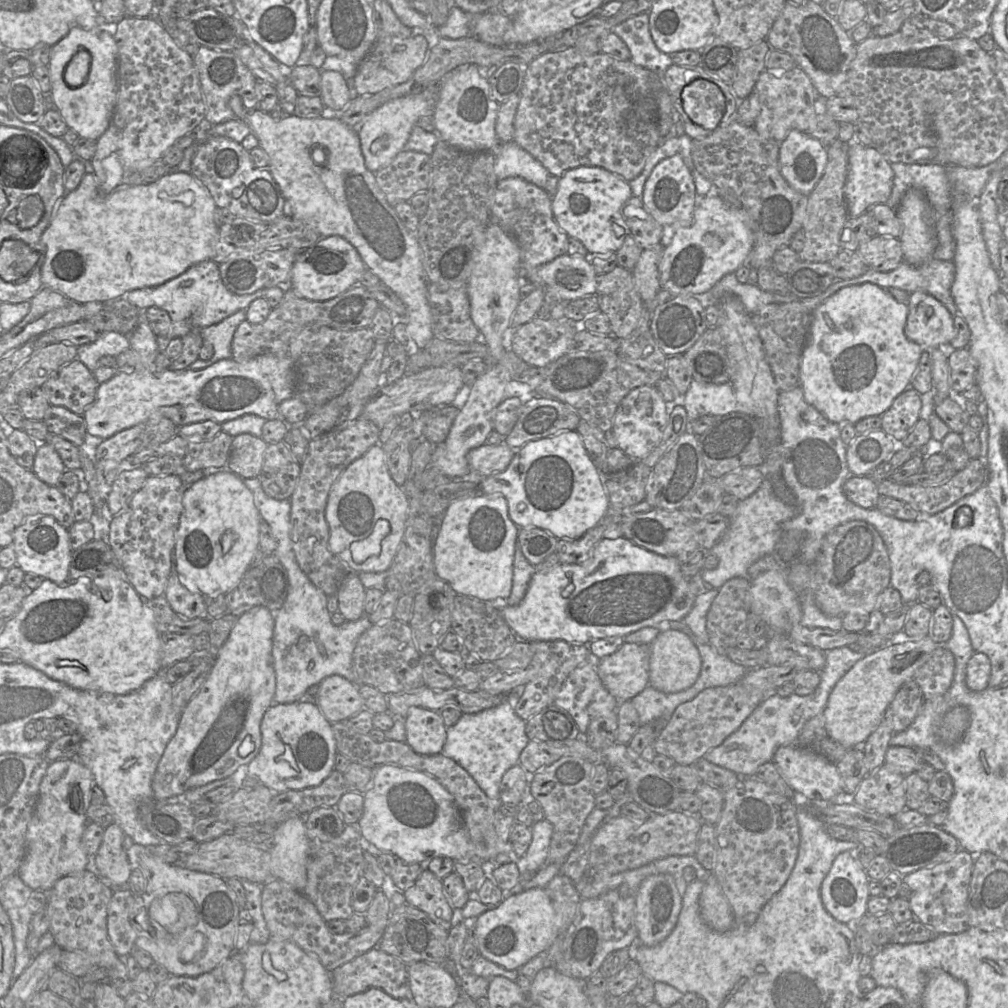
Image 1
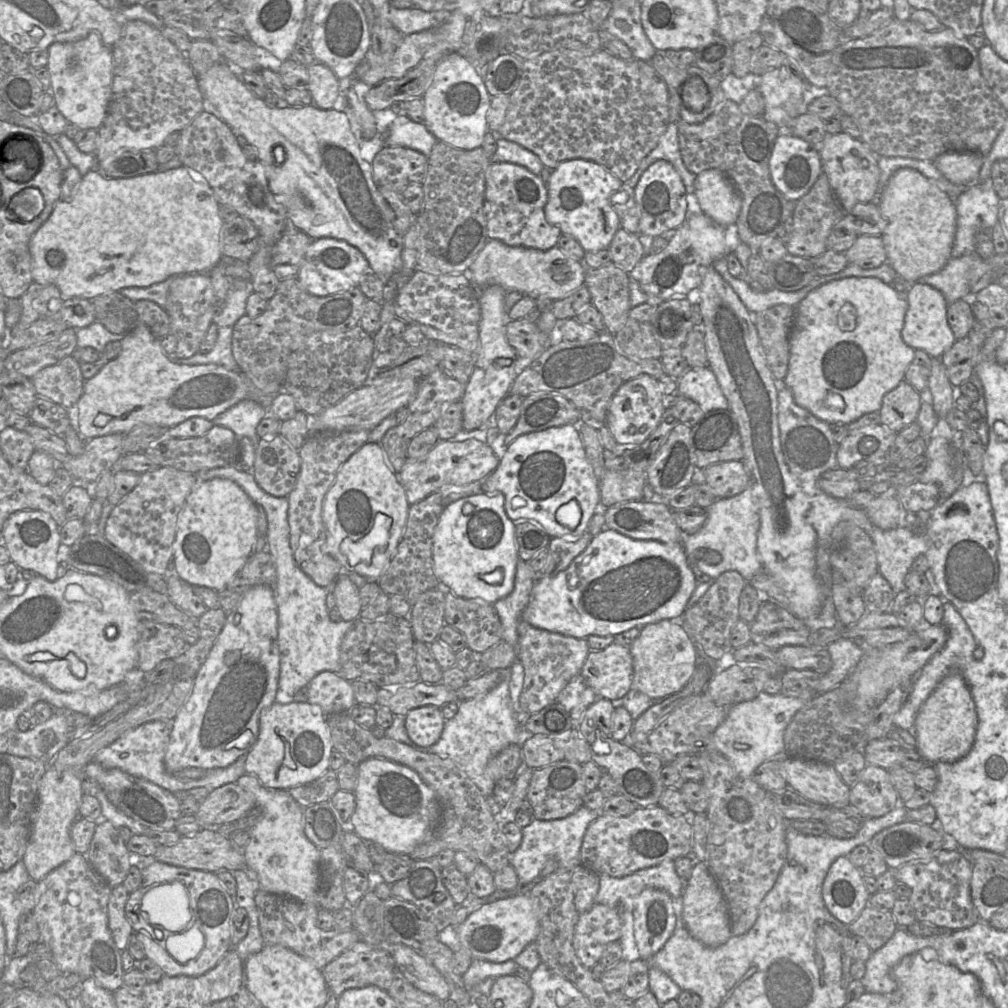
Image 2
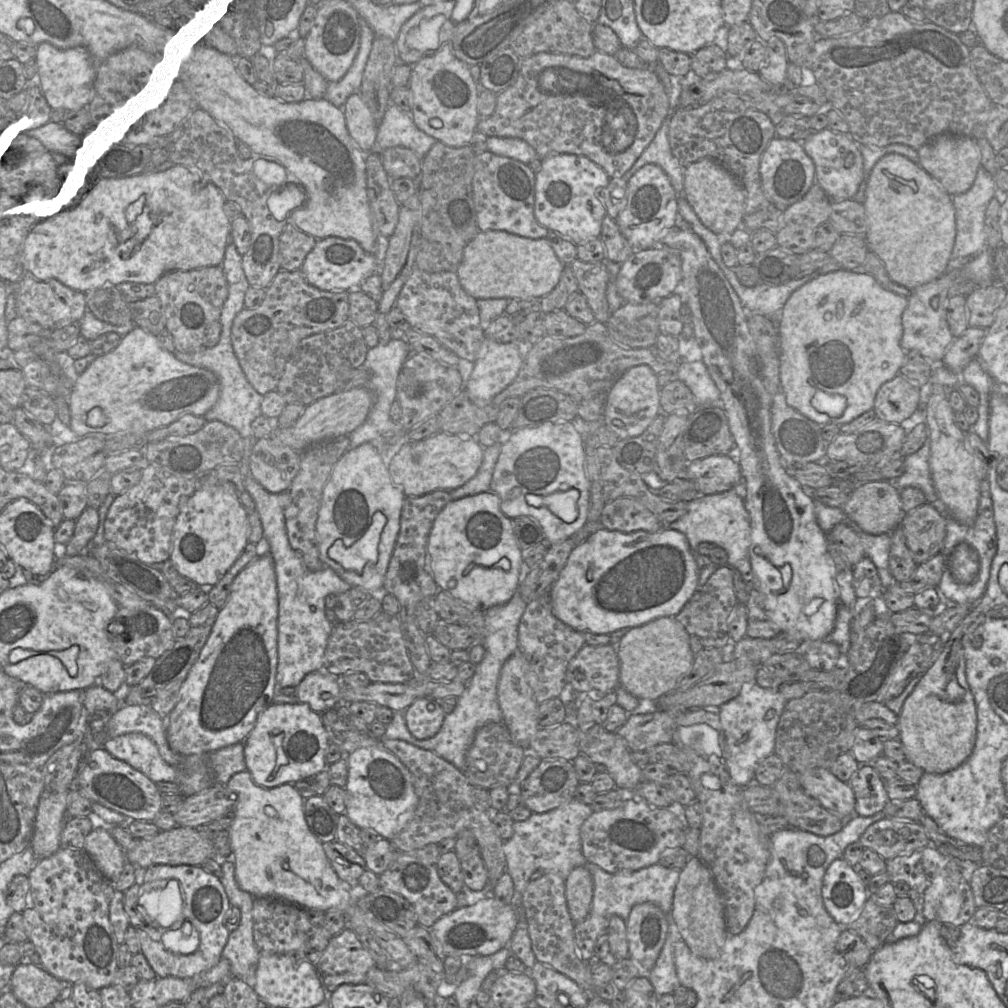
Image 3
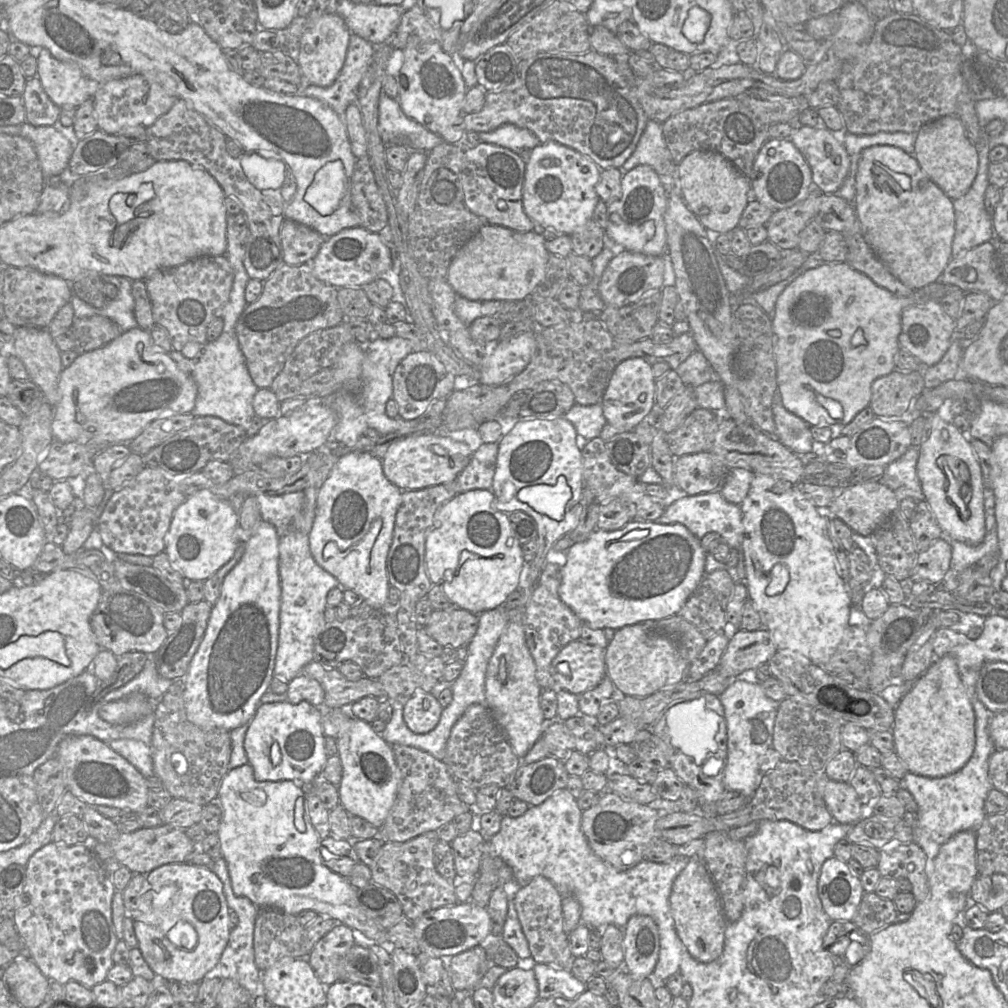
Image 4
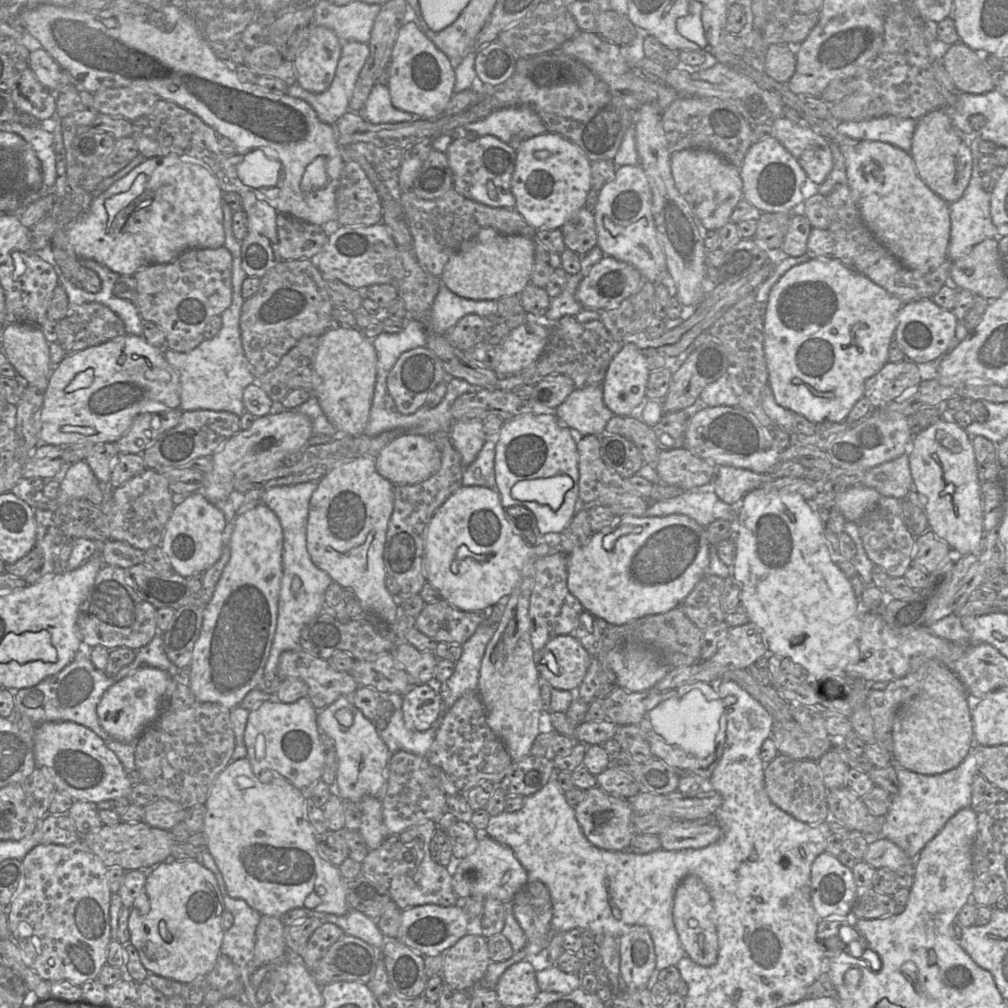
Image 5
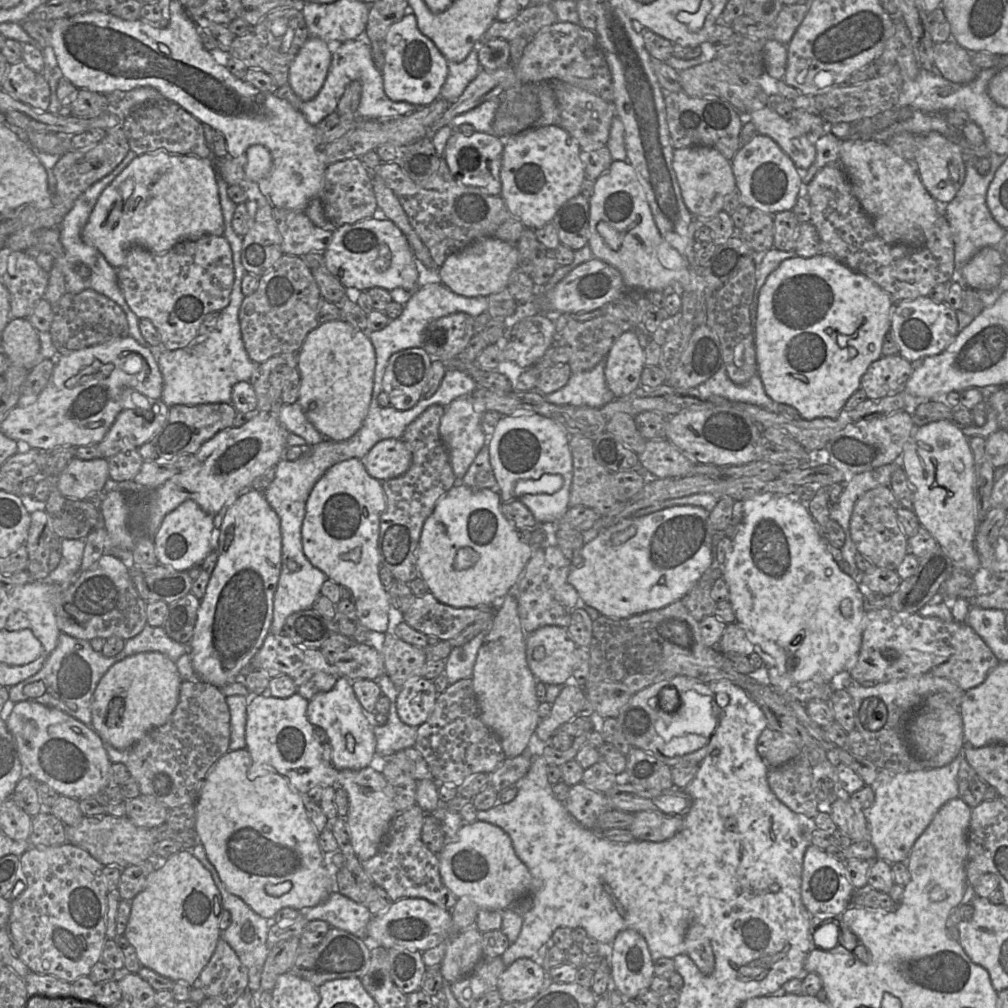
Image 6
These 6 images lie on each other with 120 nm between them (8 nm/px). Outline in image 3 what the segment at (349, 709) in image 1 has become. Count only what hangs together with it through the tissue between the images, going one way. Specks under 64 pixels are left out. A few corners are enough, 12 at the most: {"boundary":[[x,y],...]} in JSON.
{"boundary":[[325,669],[307,674],[296,697],[316,713],[340,700],[341,678]]}

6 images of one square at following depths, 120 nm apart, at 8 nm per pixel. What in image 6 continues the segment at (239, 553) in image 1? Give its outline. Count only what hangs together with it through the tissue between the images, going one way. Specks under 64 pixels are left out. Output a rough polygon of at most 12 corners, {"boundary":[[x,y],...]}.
{"boundary":[[193,500],[168,513],[152,538],[158,563],[202,564],[213,518]]}

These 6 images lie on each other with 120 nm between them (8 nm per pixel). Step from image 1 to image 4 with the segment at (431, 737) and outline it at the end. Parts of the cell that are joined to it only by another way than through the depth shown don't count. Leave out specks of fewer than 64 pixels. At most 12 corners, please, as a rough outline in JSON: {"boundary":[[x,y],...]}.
{"boundary":[[431,692],[405,699],[403,719],[416,734],[433,730],[443,710]]}

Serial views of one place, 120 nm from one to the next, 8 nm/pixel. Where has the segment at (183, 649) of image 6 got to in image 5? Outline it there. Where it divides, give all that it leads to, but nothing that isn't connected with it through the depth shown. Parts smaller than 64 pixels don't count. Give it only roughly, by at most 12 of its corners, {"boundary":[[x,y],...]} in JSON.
{"boundary":[[163,633],[136,651],[135,659],[115,676],[116,682],[141,667],[166,671],[178,668],[164,651]]}

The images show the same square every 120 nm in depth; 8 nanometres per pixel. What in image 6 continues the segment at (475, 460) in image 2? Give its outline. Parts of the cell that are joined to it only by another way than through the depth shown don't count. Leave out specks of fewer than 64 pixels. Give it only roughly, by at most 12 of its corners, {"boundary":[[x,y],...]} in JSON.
{"boundary":[[403,439],[376,443],[361,459],[381,482],[404,474],[412,453]]}

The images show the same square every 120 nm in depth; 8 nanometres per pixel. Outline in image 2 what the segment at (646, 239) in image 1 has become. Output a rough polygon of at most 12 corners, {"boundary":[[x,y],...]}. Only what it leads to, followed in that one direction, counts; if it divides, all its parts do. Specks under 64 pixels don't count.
{"boundary":[[627,183],[612,193],[610,204],[620,227],[641,236],[640,210]]}

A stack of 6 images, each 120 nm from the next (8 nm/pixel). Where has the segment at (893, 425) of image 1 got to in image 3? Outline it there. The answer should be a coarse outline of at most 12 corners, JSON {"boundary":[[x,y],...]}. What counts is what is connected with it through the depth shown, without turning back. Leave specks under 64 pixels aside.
{"boundary":[[900,373],[878,389],[877,418],[901,424],[919,388]]}

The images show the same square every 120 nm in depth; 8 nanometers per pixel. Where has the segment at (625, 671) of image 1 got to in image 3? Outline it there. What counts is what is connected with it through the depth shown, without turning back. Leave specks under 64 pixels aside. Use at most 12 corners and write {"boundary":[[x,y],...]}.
{"boundary":[[585,644],[566,678],[579,695],[620,685],[616,645]]}

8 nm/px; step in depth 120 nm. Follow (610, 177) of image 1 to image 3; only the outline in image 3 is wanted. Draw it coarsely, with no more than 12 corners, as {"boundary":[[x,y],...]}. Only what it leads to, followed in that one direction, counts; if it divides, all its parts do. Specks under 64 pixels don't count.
{"boundary":[[554,154],[535,177],[534,215],[575,245],[600,237],[610,180]]}

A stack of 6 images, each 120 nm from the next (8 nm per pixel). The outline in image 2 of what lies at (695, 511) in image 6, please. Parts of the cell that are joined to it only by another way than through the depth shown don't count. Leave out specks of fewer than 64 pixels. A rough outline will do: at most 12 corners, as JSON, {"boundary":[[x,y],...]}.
{"boundary":[[605,528],[521,620],[574,638],[684,614],[682,543]]}

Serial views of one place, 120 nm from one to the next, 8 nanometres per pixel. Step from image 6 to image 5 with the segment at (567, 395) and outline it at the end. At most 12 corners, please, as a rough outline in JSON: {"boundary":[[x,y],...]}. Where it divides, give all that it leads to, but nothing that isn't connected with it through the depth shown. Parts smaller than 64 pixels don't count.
{"boundary":[[601,385],[574,389],[554,413],[577,436],[602,436],[614,415]]}

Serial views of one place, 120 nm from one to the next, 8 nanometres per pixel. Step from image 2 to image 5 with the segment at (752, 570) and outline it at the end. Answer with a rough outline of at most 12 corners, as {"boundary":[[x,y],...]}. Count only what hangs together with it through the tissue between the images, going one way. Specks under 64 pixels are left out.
{"boundary":[[709,487],[651,502],[644,516],[688,516],[706,528],[738,509]]}

